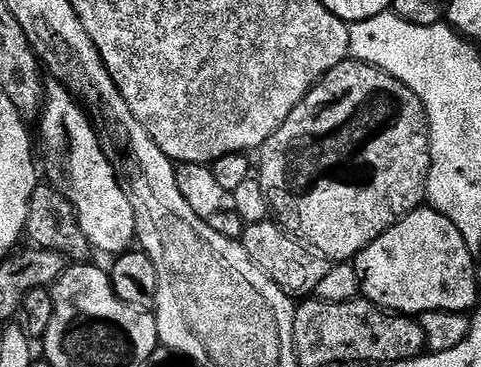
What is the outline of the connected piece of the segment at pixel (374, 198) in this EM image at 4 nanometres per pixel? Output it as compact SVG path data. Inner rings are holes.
M347 59L323 75L322 80L308 91L308 95L291 111L288 119L284 119L280 128L262 144L260 156L262 156L262 166L257 166L256 172L262 181L267 206L272 210L277 224L281 225L287 233L297 237L299 241L304 241L313 249L318 249L325 257L329 257L331 262L346 263L357 258L358 254L364 251L364 247L368 247L376 240L379 233L392 228L397 221L414 212L427 200L426 180L430 174L430 127L426 119L426 108L411 89L404 87L404 83L400 83L392 75L377 69L374 65L365 65L362 61Z

